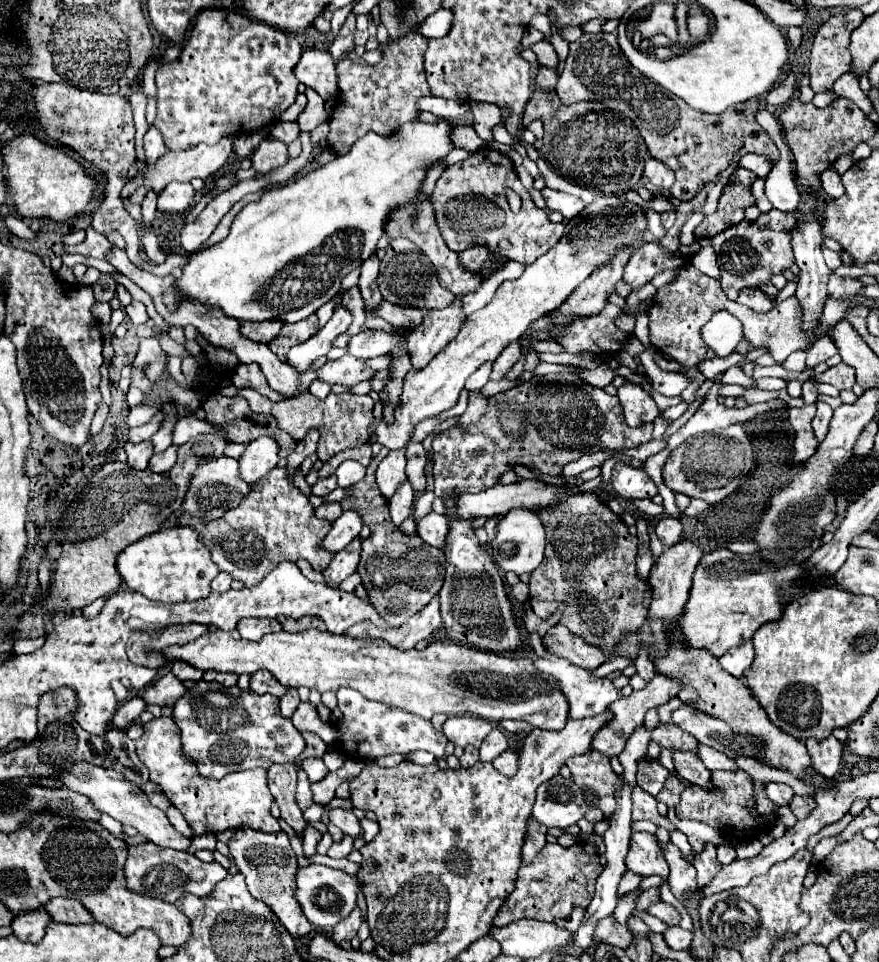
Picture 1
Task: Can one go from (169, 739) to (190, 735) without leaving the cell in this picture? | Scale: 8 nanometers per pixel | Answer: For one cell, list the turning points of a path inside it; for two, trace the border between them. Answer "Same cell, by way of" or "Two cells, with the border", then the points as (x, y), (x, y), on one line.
Two cells, with the border (172, 717), (180, 734), (180, 747), (184, 759), (187, 759), (188, 763), (192, 763), (196, 767), (196, 771), (204, 777), (220, 780), (229, 774)

